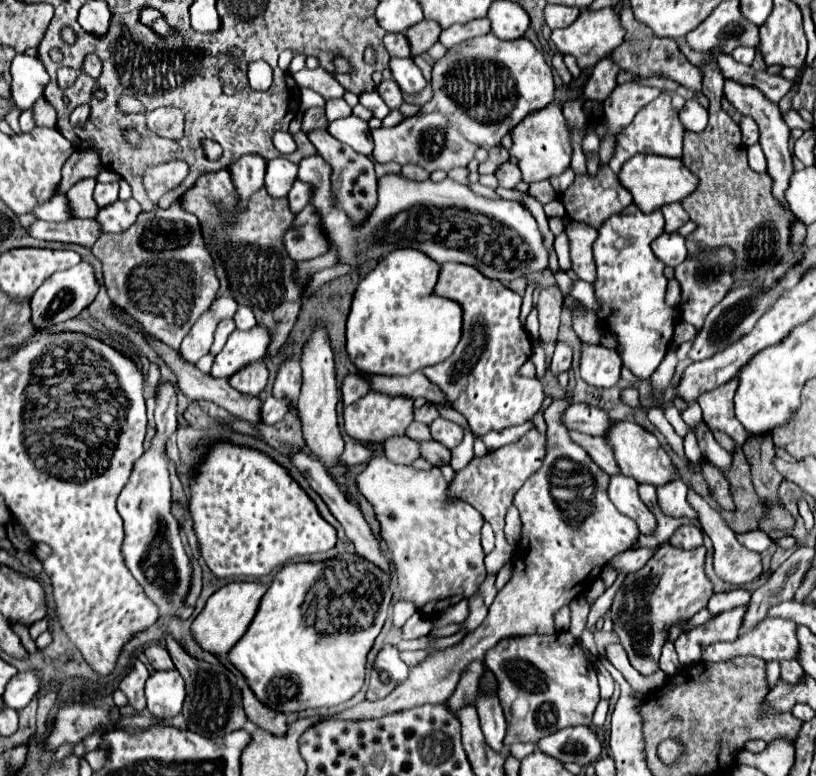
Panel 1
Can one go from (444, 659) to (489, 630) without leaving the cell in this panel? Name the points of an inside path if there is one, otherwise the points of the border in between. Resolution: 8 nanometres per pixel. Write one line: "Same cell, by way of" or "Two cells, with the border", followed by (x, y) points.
Same cell, by way of (451, 656)

